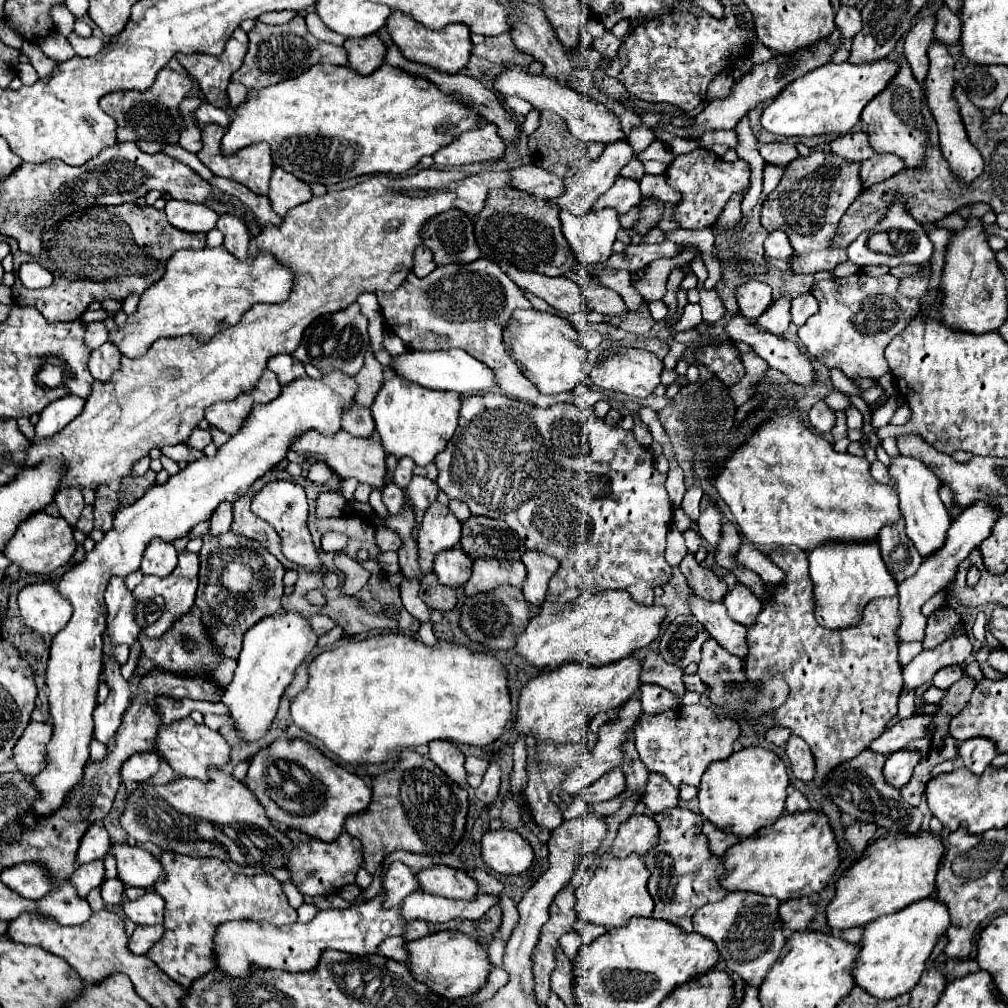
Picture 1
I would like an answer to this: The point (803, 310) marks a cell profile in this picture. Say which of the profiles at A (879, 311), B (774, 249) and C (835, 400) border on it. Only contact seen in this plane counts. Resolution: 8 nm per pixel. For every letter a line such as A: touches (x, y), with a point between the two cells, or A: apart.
A: touches (816, 312)
B: apart
C: apart

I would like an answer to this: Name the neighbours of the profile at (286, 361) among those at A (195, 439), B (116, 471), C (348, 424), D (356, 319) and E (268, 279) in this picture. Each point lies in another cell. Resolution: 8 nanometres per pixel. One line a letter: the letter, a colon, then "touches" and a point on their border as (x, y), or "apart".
A: apart
B: touches (276, 355)
C: apart
D: touches (296, 359)
E: apart

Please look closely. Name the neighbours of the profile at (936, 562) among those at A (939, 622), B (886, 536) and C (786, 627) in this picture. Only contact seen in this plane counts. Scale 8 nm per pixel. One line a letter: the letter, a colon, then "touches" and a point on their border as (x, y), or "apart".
A: touches (925, 629)
B: touches (914, 574)
C: touches (900, 619)

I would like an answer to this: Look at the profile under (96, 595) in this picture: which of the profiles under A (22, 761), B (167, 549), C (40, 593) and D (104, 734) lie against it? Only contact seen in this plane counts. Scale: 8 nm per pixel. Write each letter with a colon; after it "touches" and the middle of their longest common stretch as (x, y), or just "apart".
A: touches (46, 749)
B: touches (148, 544)
C: touches (69, 604)
D: touches (93, 721)

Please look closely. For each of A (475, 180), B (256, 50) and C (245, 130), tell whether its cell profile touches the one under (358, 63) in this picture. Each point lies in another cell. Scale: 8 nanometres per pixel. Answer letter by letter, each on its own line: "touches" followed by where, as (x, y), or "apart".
A: apart
B: touches (345, 54)
C: touches (362, 74)

